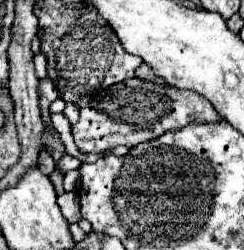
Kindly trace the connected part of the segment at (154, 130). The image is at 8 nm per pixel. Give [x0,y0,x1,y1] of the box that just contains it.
[72,80,218,154]

